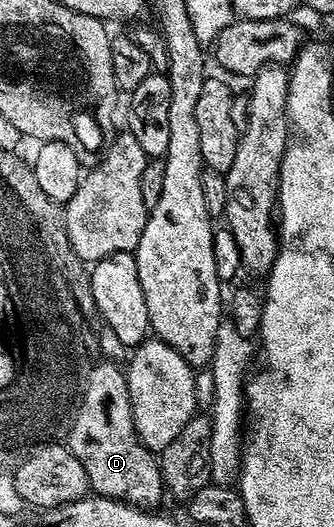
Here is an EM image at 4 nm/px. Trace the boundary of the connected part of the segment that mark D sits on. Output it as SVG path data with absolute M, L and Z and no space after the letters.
M96 362L88 374L81 405L85 406L85 440L70 440L72 454L85 466L91 492L135 508L155 510L165 489L156 453L139 440L133 422L127 373L118 363Z

